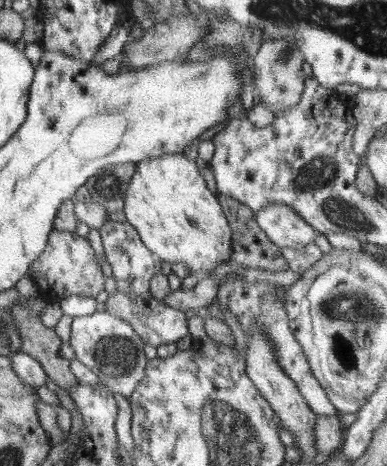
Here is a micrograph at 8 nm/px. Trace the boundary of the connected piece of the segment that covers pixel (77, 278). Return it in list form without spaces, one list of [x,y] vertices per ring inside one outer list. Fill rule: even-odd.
[[[55,230],[49,235],[46,249],[30,264],[28,274],[35,280],[40,293],[50,301],[58,301],[60,297],[69,295],[95,298],[104,290],[106,278],[96,261],[94,250],[85,238]]]

